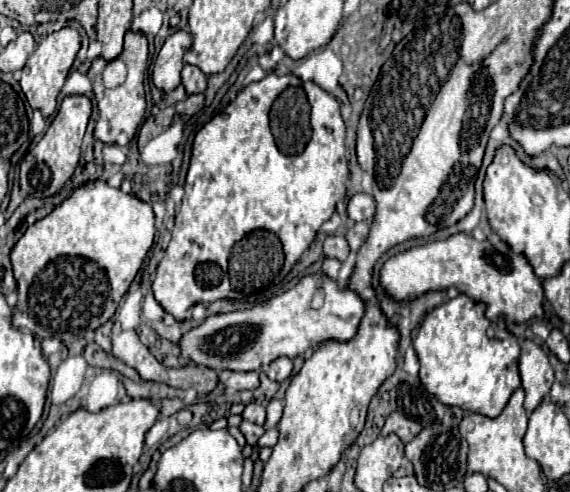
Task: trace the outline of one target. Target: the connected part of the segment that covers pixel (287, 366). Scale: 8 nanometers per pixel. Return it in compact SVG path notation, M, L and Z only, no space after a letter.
M280 357L268 365L268 377L272 381L282 383L284 379L290 377L290 373L292 373L292 361L288 357Z

